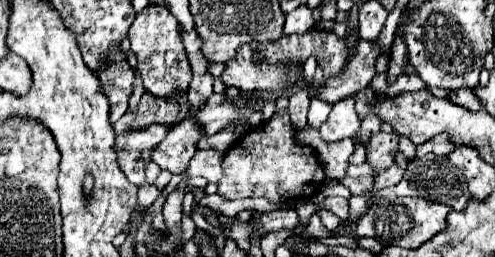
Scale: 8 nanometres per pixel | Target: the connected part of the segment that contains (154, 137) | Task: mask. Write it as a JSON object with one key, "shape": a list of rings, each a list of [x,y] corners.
{"shape":[[[149,124],[139,130],[129,130],[115,138],[115,152],[117,162],[127,176],[127,180],[135,186],[139,186],[145,180],[145,166],[151,160],[151,152],[165,138],[169,132],[169,126],[161,124]]]}

